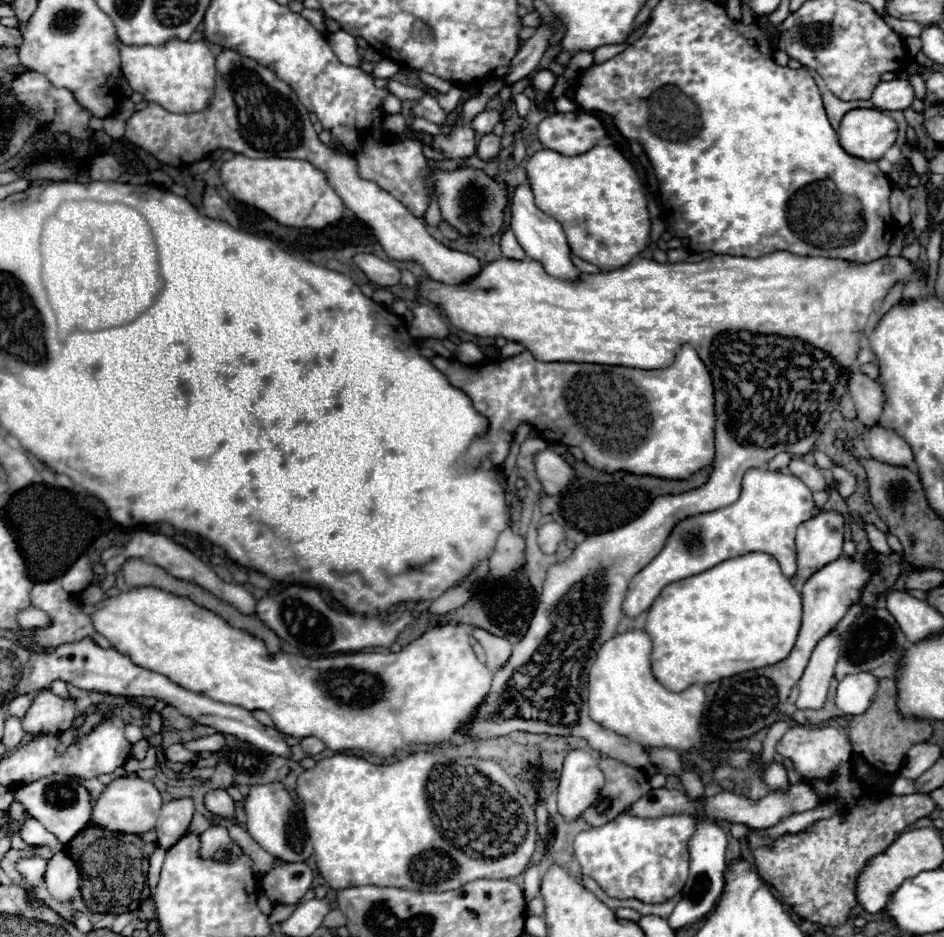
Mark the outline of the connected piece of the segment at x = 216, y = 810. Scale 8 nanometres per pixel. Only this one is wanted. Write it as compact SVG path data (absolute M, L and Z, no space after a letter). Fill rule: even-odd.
M210 790L204 796L206 808L218 818L234 818L234 800L228 796L226 790Z

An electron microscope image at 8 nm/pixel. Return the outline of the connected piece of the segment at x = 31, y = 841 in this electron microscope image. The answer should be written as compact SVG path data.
M26 818L22 824L20 824L20 830L18 830L18 836L28 844L28 846L50 846L52 852L56 850L62 850L62 844L58 842L58 838L54 834L48 834L48 830L34 818Z

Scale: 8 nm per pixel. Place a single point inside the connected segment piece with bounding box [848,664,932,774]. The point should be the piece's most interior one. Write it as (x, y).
(881, 735)

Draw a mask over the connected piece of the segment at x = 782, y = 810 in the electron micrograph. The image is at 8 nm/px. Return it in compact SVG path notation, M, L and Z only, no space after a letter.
M804 782L792 784L786 792L774 792L774 794L760 798L760 800L750 800L750 798L746 798L742 794L734 794L734 792L720 792L716 796L704 800L704 810L708 810L708 814L712 814L712 818L716 818L716 820L722 818L728 822L746 824L750 828L768 828L768 826L774 826L780 820L788 818L790 814L806 812L816 806L820 806L820 800L816 798L816 794L812 794L812 788Z

